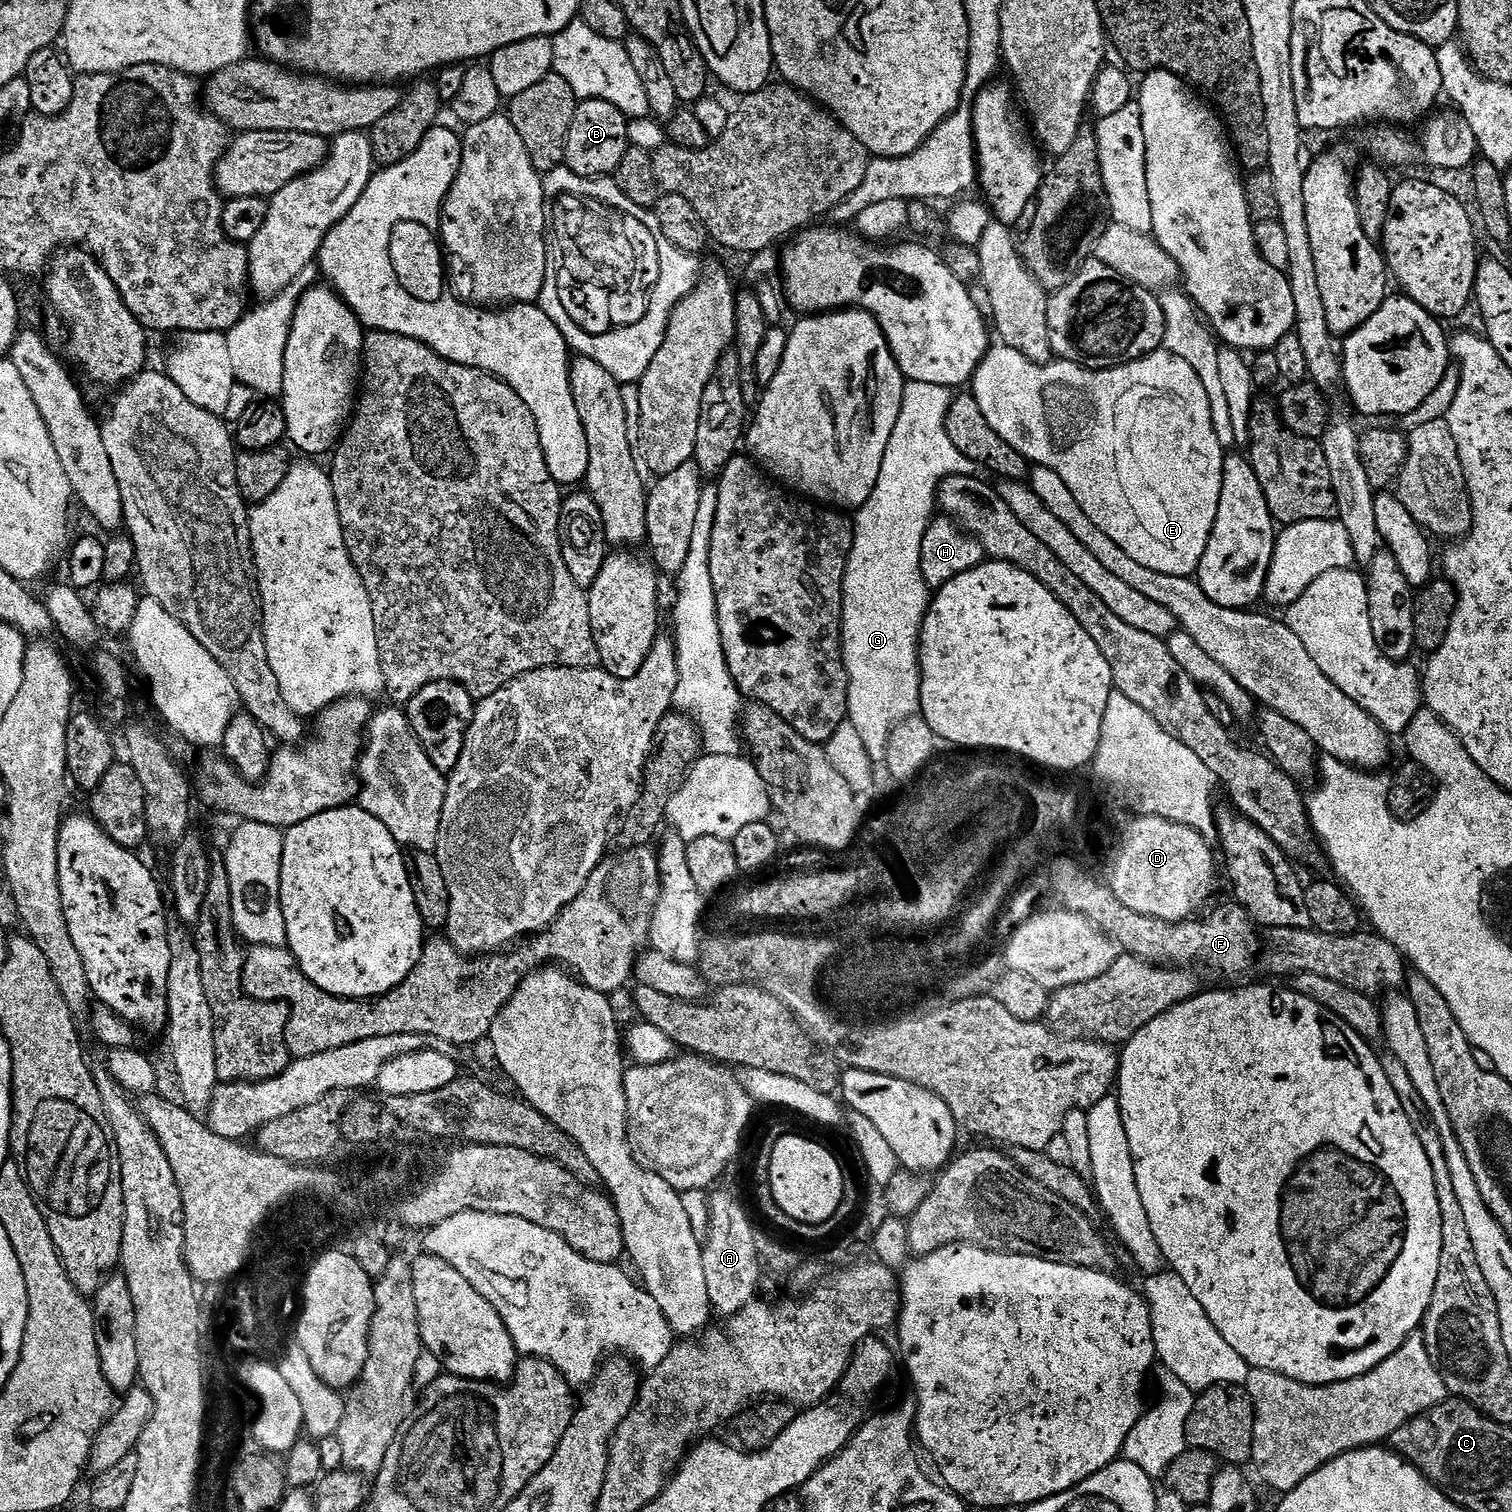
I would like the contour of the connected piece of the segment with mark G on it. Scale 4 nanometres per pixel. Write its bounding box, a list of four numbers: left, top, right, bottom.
[840,380,974,762]

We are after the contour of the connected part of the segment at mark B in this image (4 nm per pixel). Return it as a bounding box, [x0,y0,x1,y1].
[564,100,630,177]

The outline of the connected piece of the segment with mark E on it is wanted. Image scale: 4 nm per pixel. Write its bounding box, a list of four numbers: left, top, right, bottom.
[970,343,1226,578]

